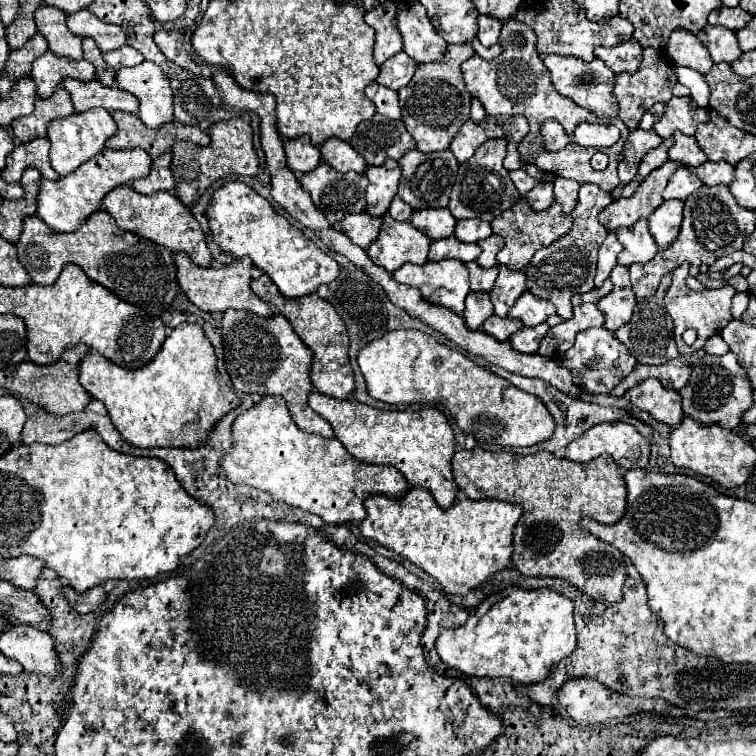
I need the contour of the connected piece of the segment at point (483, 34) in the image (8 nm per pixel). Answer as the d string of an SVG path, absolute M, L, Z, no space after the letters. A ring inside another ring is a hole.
M480 15L478 17L478 39L484 47L492 47L496 43L496 37L500 33L500 21L496 21L494 17L488 15Z

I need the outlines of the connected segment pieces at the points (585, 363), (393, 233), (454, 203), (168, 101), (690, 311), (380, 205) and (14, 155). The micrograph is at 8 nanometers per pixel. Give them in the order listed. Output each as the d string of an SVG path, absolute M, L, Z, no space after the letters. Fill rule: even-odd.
M604 327L600 329L586 329L576 335L576 343L568 353L564 353L564 361L560 361L564 367L572 369L574 381L586 387L586 393L610 393L636 365L636 359L628 353L622 341L616 339L616 335Z
M384 221L380 235L368 247L370 259L384 267L388 273L394 273L404 263L424 265L428 261L428 249L432 239L418 231L412 223Z
M490 139L466 163L460 165L456 183L452 185L450 203L448 203L448 209L456 219L478 217L484 221L492 221L494 217L498 217L500 213L510 209L520 199L516 185L512 189L512 179L510 179L508 169L504 169L504 165L502 165L504 157L506 157L506 141ZM512 195L514 195L514 203L512 203Z
M144 61L136 67L122 67L116 73L116 83L120 89L140 99L138 117L144 121L144 125L158 129L174 119L170 81L158 65Z
M684 263L684 265L680 265L680 267L672 273L672 285L670 285L670 289L668 289L666 297L664 297L666 311L668 311L668 313L672 315L672 319L674 319L674 339L676 339L676 345L678 345L680 355L690 355L690 353L698 351L698 349L708 341L708 337L718 335L718 333L732 321L730 303L732 303L732 297L734 297L734 293L736 293L736 289L734 289L734 287L728 287L728 285L722 287L722 289L710 289L710 291L704 291L704 293L692 293L692 291L688 291L688 287L686 287L686 283L684 283L684 279L688 277L688 269L690 269L690 265ZM686 329L696 329L696 333L698 333L698 343L694 343L694 345L688 347L688 345L682 341L682 333L684 333Z
M386 161L380 167L368 165L366 177L368 177L368 187L366 187L366 201L368 201L368 213L374 217L382 217L388 213L390 201L396 195L398 181L400 181L402 169L398 161Z
M40 137L40 139L34 139L34 141L28 141L28 143L20 143L10 155L8 155L8 161L6 161L6 169L2 171L2 177L6 183L20 183L22 179L22 173L28 169L28 167L36 167L44 179L50 179L50 181L58 181L58 173L52 169L50 165L50 159L48 159L48 153L50 153L50 141L46 137Z

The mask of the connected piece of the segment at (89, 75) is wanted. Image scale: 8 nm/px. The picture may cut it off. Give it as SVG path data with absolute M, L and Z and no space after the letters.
M46 51L32 65L32 79L38 83L38 95L42 99L52 97L54 89L66 79L92 81L96 79L96 69L88 61L68 61L64 57L56 57L52 51Z

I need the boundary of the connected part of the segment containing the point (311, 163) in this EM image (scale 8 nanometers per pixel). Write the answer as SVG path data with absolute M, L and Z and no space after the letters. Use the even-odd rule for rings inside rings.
M302 135L298 139L286 139L286 165L294 173L308 173L320 165L320 151L310 143L308 135Z

